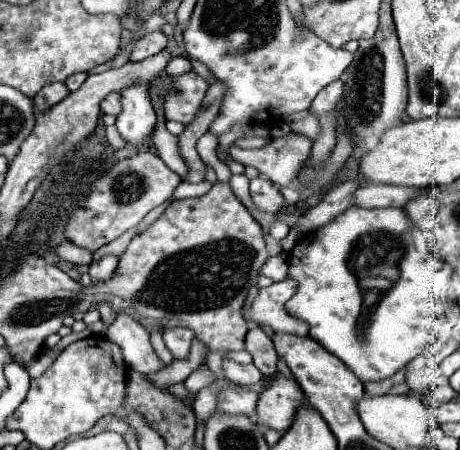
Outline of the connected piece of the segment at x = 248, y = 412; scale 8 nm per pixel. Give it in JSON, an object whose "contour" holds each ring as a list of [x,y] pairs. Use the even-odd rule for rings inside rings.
{"contour":[[[230,388],[220,394],[218,408],[222,408],[228,414],[244,414],[248,418],[256,416],[258,406],[258,394],[246,388]]]}

